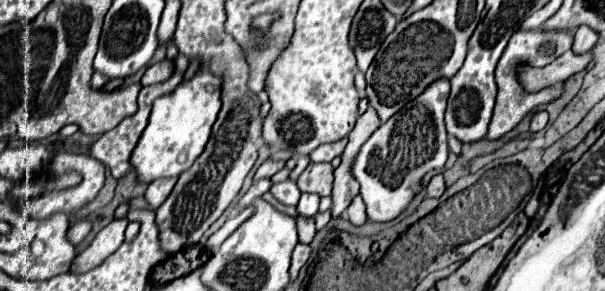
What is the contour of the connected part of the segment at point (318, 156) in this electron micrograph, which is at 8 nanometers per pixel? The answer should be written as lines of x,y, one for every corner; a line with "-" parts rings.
348,139
320,145
320,147
318,147
318,149
314,149
314,151
312,151
312,155
310,155
310,157
312,157
312,163
320,163
320,161
328,161
328,163
330,163
334,157
342,155
342,151
344,151
346,143
348,143

